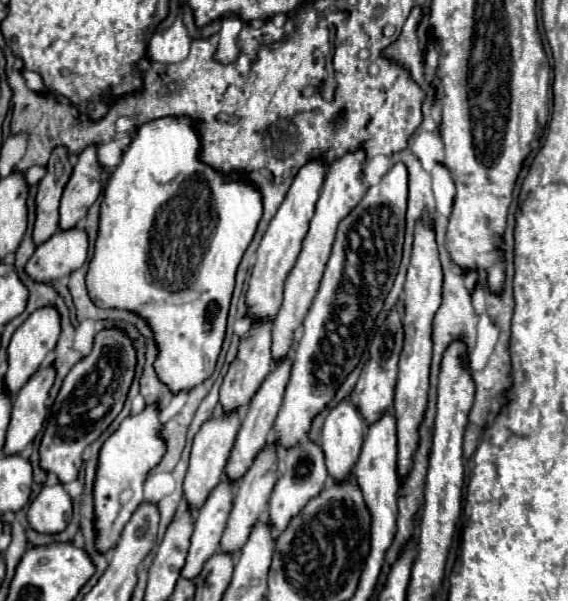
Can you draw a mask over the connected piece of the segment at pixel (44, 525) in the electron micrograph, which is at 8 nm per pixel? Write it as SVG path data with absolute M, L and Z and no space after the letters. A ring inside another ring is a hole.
M62 484L44 486L28 508L30 526L40 534L62 532L72 518L72 500Z

